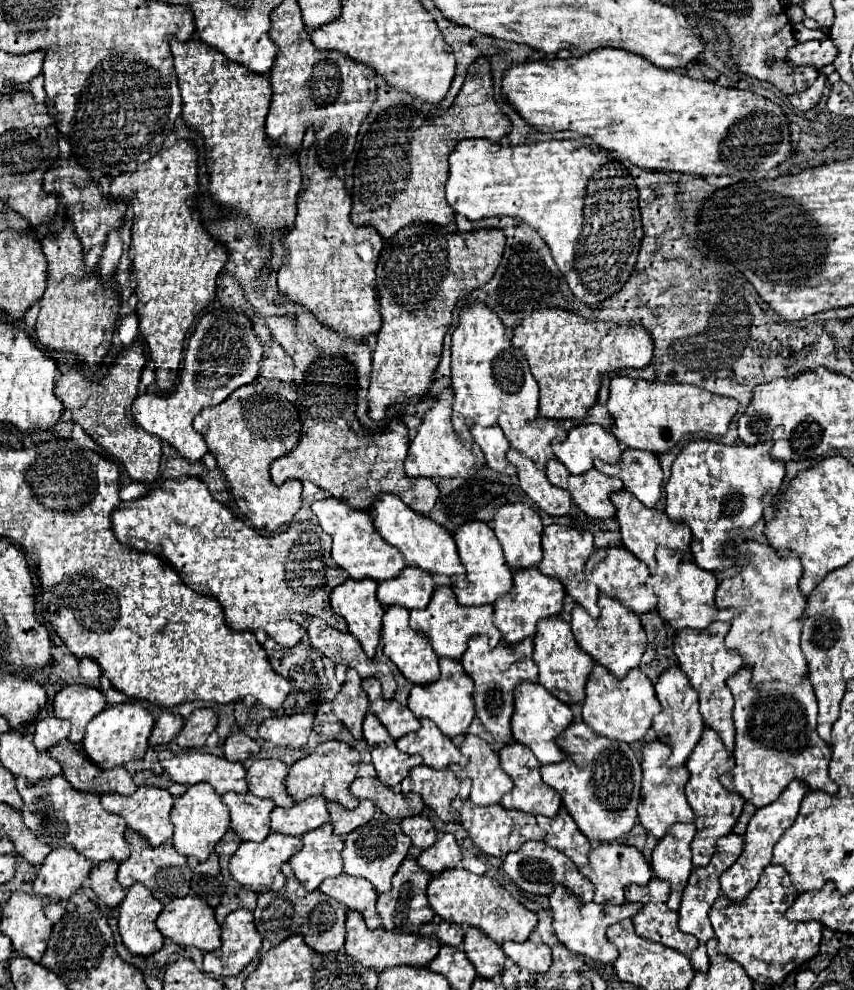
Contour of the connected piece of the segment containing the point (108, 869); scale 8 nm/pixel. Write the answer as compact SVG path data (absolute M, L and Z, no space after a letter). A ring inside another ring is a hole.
M101 861L91 869L91 889L97 893L101 901L109 907L117 907L125 899L125 889L117 881L117 861Z

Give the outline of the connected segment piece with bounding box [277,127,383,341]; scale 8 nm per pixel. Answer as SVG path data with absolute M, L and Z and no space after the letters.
M307 129L301 145L307 163L301 165L303 181L297 201L297 217L293 229L285 233L283 263L277 275L279 291L289 299L311 309L313 315L341 335L365 341L381 327L379 295L375 289L375 265L383 239L375 227L351 223L351 193L345 183L331 171L315 163L315 133Z

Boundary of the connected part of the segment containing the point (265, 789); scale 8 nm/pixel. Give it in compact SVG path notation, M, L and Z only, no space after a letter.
M269 759L269 761L253 761L253 765L247 769L245 779L253 795L271 799L279 807L291 807L295 801L287 793L285 777L287 765L281 763L279 759Z

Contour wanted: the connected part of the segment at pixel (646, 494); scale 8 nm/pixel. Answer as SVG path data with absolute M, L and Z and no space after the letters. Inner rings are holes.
M625 449L617 463L609 465L605 461L595 461L595 469L605 475L619 477L625 489L639 497L645 507L655 507L661 497L663 471L657 455L651 451Z

